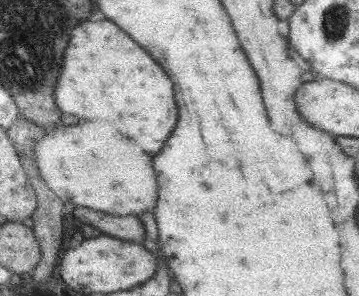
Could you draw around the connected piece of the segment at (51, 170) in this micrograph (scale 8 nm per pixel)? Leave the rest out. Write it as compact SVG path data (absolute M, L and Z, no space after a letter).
M80 122L74 126L54 127L36 142L33 154L39 175L63 204L72 203L108 214L137 216L138 213L152 211L158 200L156 176L152 174L150 156L120 136L108 122Z

